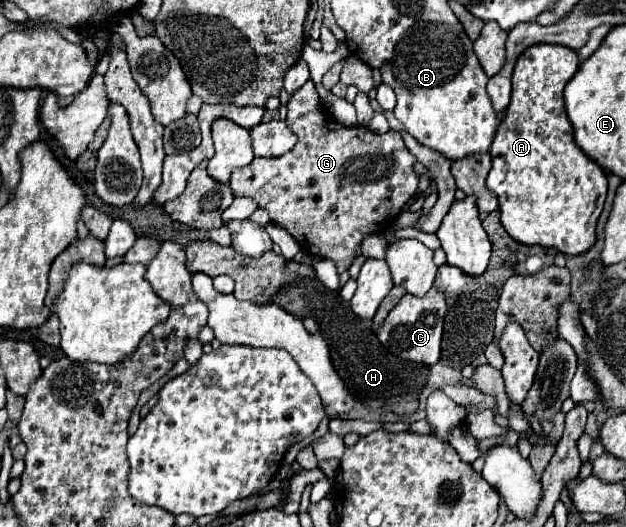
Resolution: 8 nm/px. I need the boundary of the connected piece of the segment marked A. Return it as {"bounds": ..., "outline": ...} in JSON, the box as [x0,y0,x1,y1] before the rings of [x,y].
{"bounds":[487,45,607,257],"outline":[[[533,45],[519,57],[511,105],[495,133],[493,169],[487,177],[487,187],[499,197],[501,225],[515,241],[553,247],[571,257],[595,245],[595,227],[607,195],[605,171],[575,145],[565,111],[563,89],[577,69],[577,53],[559,45]]]}

